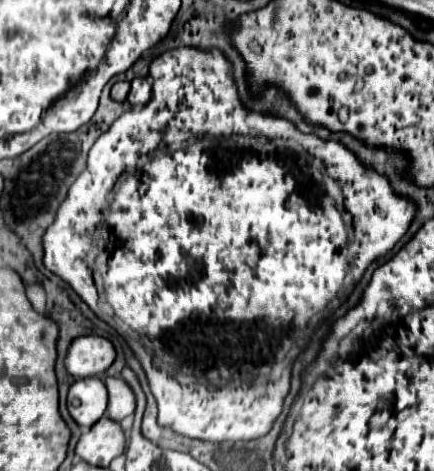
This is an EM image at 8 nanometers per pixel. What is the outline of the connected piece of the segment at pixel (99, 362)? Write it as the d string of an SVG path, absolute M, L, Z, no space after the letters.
M80 336L68 346L64 368L72 378L86 378L104 372L114 362L114 346L102 336Z

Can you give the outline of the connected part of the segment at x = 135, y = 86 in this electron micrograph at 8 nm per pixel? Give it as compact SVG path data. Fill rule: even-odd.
M134 78L132 80L132 90L128 94L130 104L146 104L152 98L152 84L148 78Z

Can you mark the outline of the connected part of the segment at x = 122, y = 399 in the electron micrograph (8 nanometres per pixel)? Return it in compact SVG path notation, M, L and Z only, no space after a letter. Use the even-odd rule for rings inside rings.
M106 378L104 384L106 384L106 390L108 390L106 416L120 422L122 418L126 418L134 412L134 406L136 406L134 394L120 378Z

